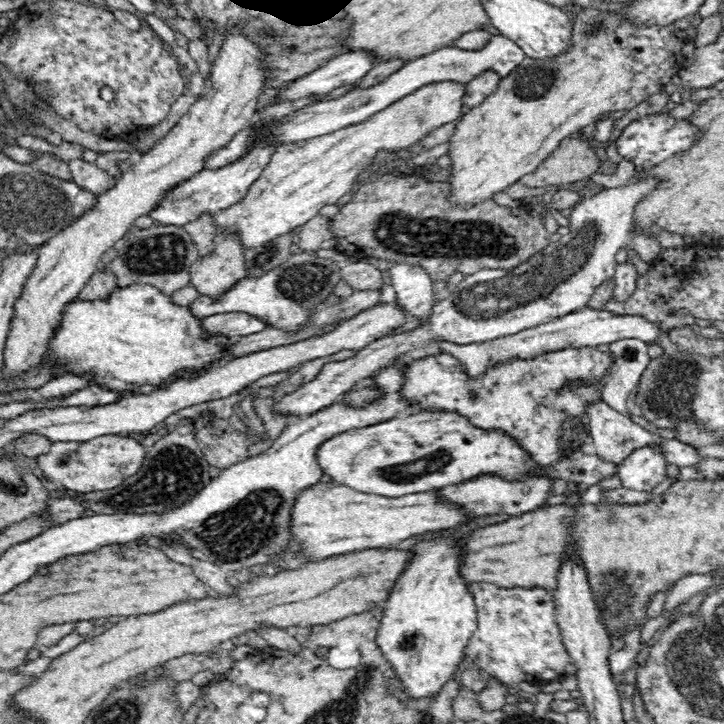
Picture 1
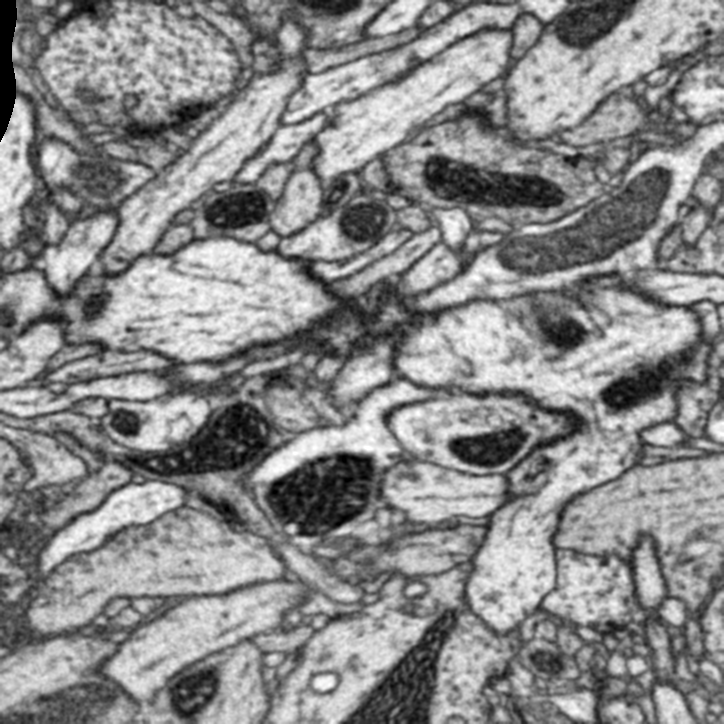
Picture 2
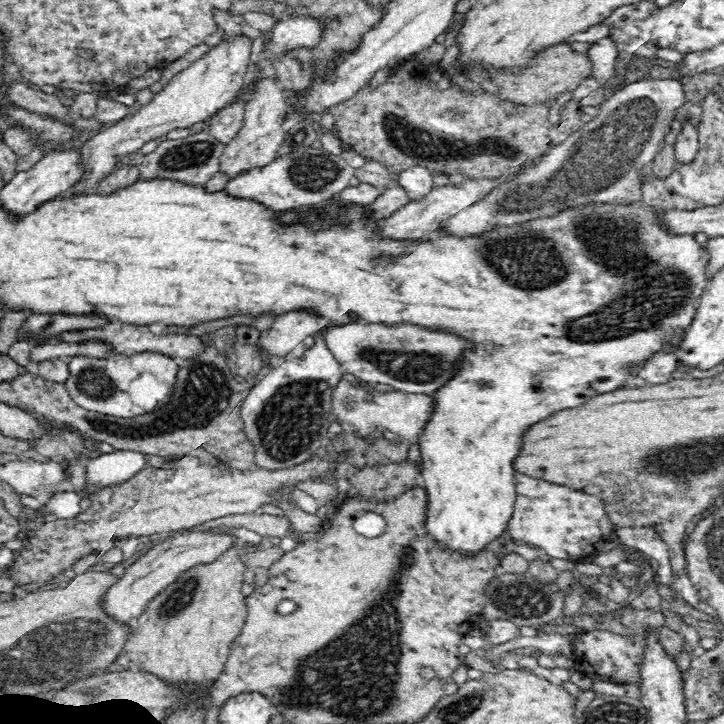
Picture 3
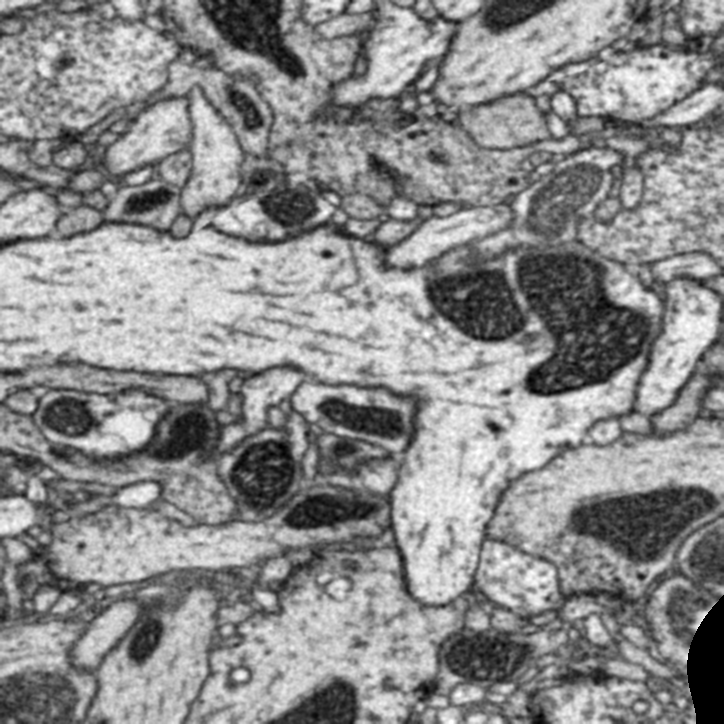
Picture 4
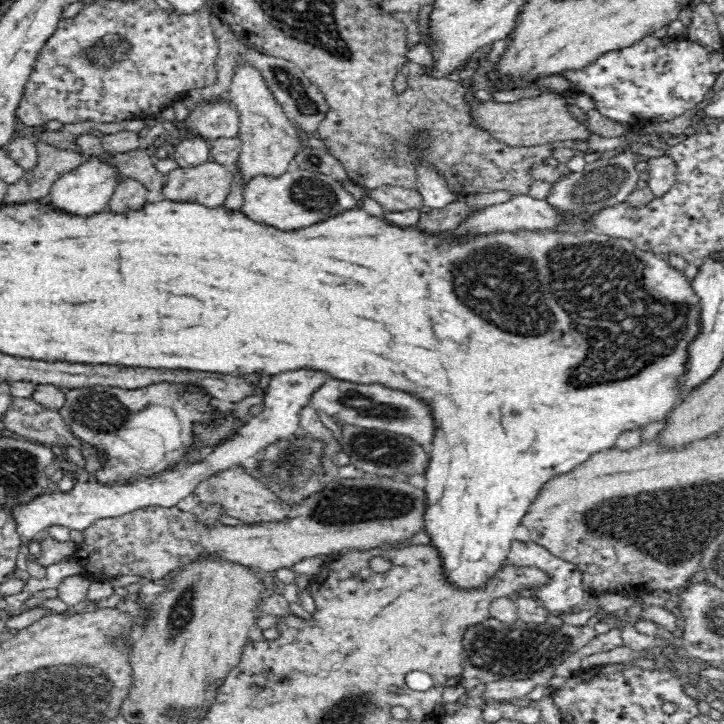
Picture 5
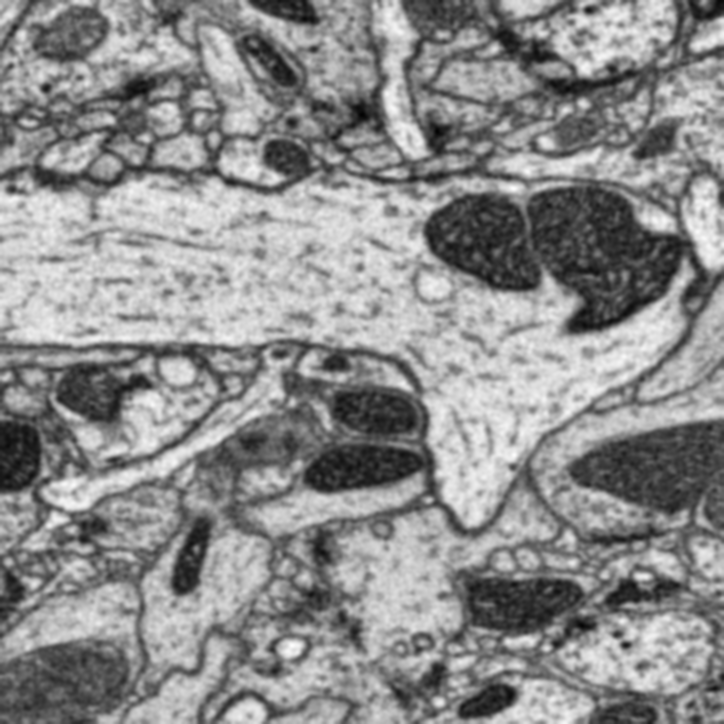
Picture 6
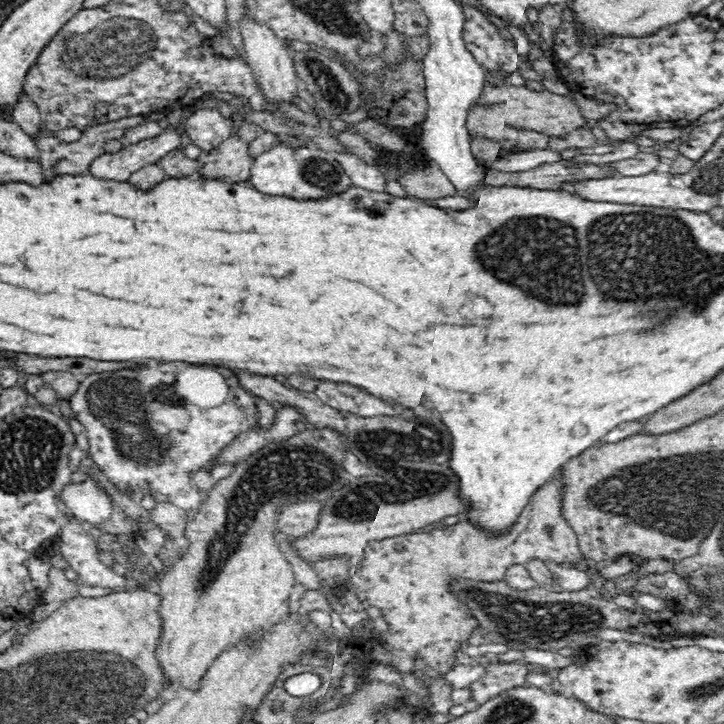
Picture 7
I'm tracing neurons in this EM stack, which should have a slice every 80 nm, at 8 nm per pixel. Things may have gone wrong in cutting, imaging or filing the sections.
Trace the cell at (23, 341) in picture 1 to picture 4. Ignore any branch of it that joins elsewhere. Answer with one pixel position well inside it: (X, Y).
(164, 129)

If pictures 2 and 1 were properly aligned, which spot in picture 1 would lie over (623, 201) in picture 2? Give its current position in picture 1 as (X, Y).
(566, 242)

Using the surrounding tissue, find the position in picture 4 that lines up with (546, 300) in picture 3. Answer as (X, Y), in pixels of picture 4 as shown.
(502, 350)

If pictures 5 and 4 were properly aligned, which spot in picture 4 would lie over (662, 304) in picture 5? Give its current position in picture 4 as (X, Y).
(632, 306)

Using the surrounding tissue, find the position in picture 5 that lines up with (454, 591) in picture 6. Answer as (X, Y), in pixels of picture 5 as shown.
(452, 632)

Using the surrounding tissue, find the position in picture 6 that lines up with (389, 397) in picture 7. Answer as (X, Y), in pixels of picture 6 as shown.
(366, 359)

